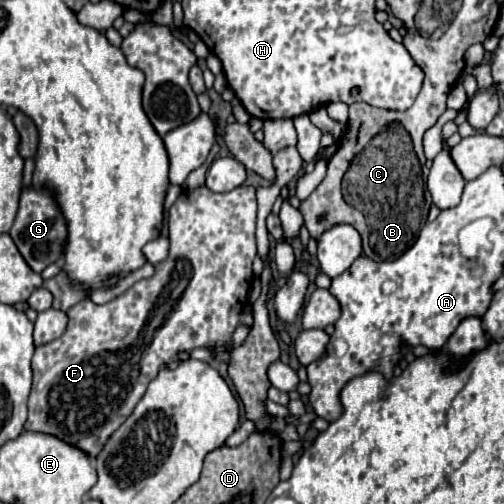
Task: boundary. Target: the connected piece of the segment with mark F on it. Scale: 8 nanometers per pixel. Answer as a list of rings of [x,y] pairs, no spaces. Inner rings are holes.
[[[207,186],[183,190],[177,202],[169,208],[169,256],[155,264],[151,278],[135,282],[123,296],[97,306],[89,298],[67,310],[69,326],[65,334],[49,344],[43,344],[33,354],[33,390],[29,396],[29,418],[25,430],[53,434],[95,458],[105,440],[125,422],[135,404],[147,390],[147,384],[157,376],[161,364],[187,358],[191,348],[227,344],[239,324],[239,314],[247,304],[247,292],[253,278],[256,189],[239,186],[231,192],[211,192]]]

